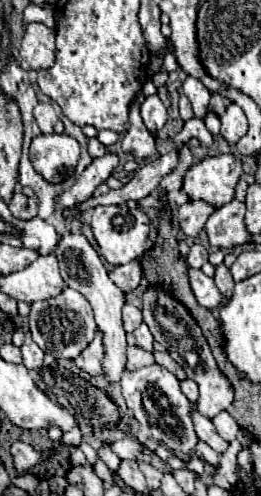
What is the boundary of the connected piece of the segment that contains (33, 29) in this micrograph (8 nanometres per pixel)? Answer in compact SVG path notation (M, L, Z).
M40 22L28 24L20 44L20 66L24 70L42 70L54 64L54 30Z

